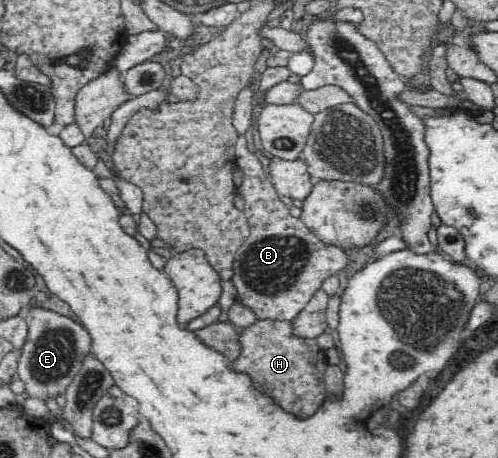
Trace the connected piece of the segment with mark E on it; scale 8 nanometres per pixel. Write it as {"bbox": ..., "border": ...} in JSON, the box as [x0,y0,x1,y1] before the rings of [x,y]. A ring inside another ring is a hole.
{"bbox":[18,307,92,398],"border":[[[35,307],[24,319],[28,325],[27,338],[18,362],[19,379],[25,382],[25,392],[31,398],[47,398],[65,394],[67,387],[82,369],[86,358],[92,356],[92,338],[87,328],[53,310]]]}

